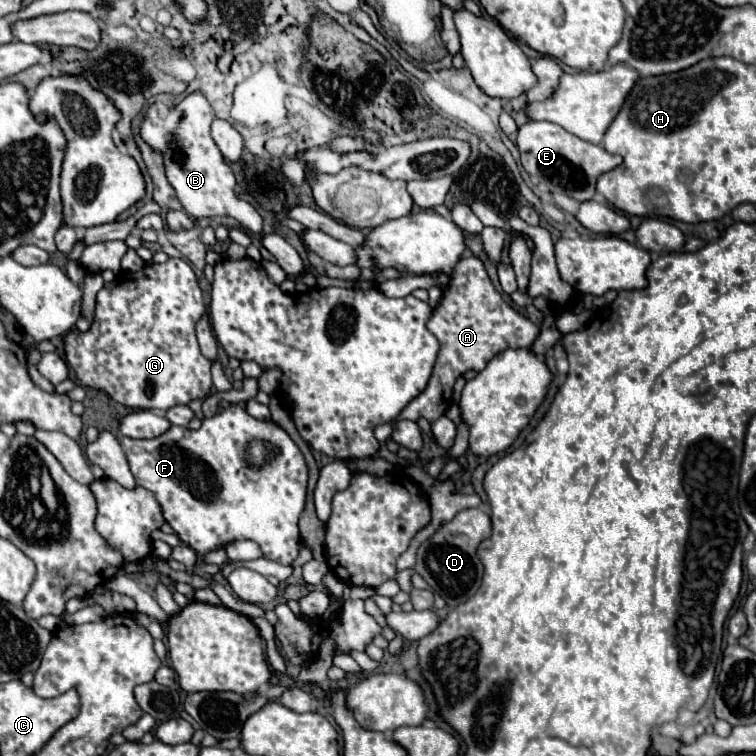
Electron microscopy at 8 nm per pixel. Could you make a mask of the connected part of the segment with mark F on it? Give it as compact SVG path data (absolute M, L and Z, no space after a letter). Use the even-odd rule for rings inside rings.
M230 405L228 409L216 413L210 419L202 421L200 429L188 427L170 427L166 433L154 439L130 439L120 437L124 455L128 459L130 471L136 479L136 485L152 491L162 505L164 519L176 531L180 541L192 547L198 555L206 555L218 547L226 547L234 541L250 539L260 545L266 559L292 565L298 557L302 543L300 543L300 529L298 519L306 507L306 483L308 483L308 469L304 455L296 447L296 443L288 437L288 433L278 427L274 421L260 421L248 415L240 405ZM252 439L266 439L280 449L280 455L266 463L260 469L248 467L244 463L244 447Z

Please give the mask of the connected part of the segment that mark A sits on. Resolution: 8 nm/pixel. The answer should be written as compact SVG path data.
M462 257L456 263L442 301L432 311L426 327L430 329L430 333L436 335L440 353L426 389L406 405L398 419L416 421L418 417L426 417L428 421L436 421L450 407L452 387L460 375L470 369L482 371L488 361L504 349L530 347L538 335L538 325L534 325L526 315L514 311L494 289L478 257Z

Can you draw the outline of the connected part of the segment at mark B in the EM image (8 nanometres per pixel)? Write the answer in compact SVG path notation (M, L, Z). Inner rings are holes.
M200 93L188 95L184 101L180 101L176 107L160 111L156 105L150 105L148 115L142 123L140 135L142 139L164 153L164 165L170 185L174 187L184 211L196 219L200 217L234 217L238 223L242 223L246 229L250 229L256 235L262 235L262 217L260 213L248 203L242 201L234 193L234 173L230 165L220 155L220 149L216 147L210 125L214 121L214 111L208 105L208 101Z

